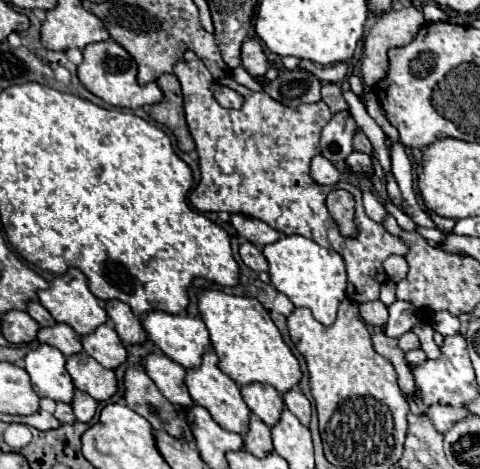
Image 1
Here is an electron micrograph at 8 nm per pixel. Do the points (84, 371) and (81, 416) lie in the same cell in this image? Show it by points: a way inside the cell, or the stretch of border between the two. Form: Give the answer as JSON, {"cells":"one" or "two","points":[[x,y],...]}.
{"cells":"two","points":[[75,389],[86,392],[86,394],[89,394],[94,400],[99,402]]}

